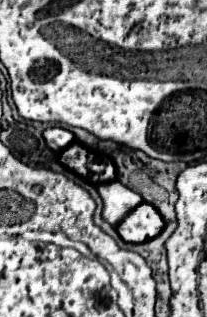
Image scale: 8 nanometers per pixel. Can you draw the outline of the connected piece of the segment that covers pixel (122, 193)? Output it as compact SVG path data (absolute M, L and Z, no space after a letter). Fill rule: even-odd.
M109 182L103 186L97 186L101 198L103 198L103 218L111 224L117 226L123 222L123 218L139 204L143 204L143 198L123 186L121 182Z

